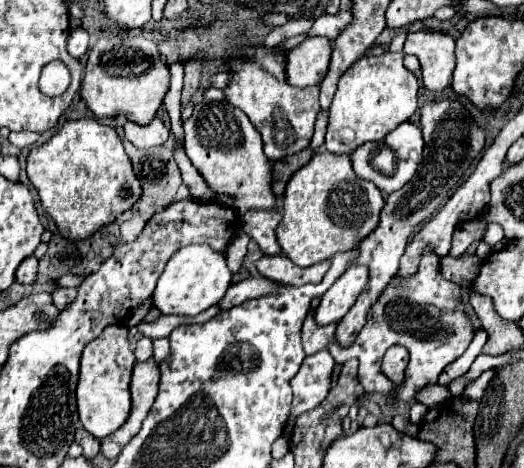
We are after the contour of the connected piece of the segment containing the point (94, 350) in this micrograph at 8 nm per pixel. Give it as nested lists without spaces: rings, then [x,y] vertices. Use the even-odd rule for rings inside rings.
[[[110,324],[104,332],[92,340],[80,358],[80,380],[76,390],[78,400],[78,416],[82,426],[96,438],[104,440],[112,432],[116,432],[130,416],[130,376],[136,358],[130,350],[128,328],[124,324]]]

